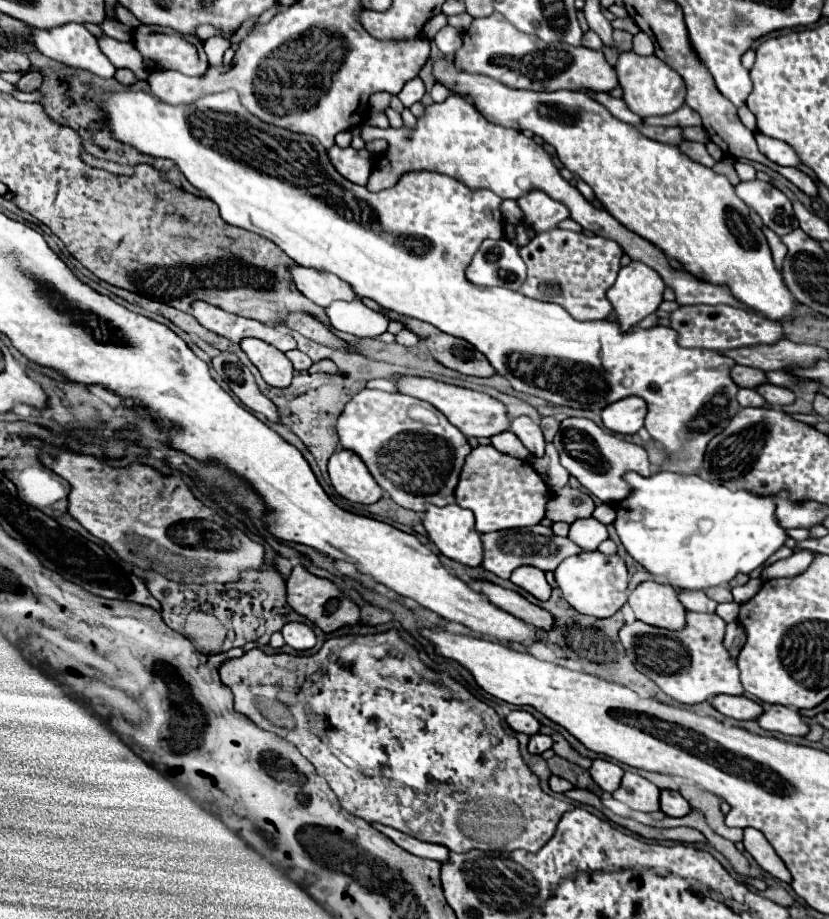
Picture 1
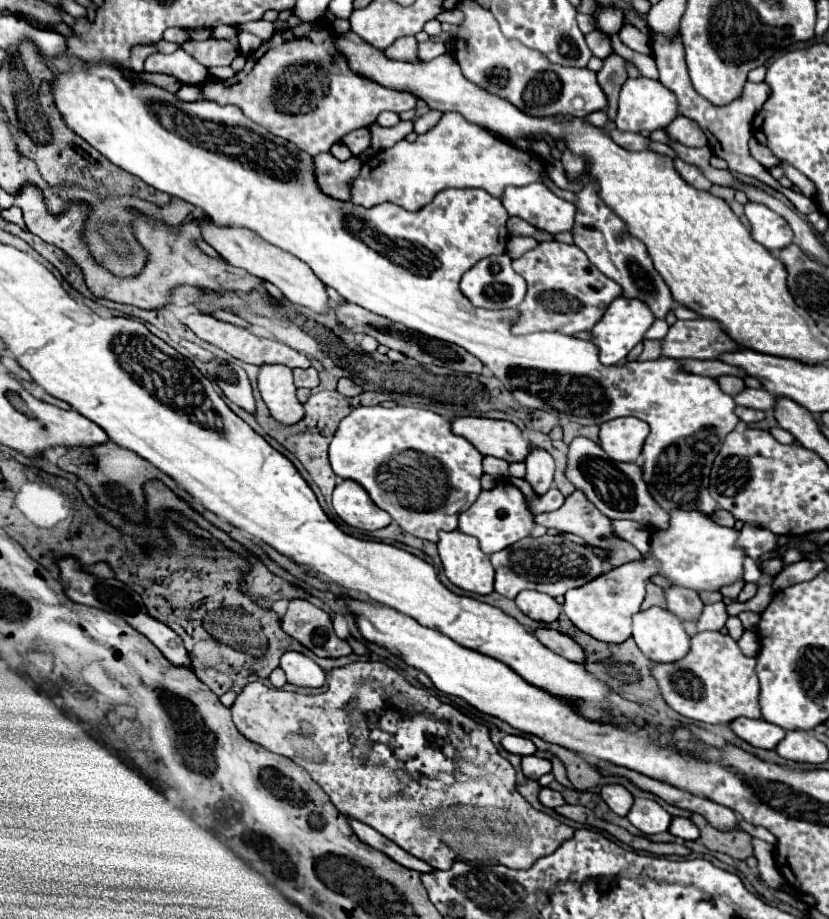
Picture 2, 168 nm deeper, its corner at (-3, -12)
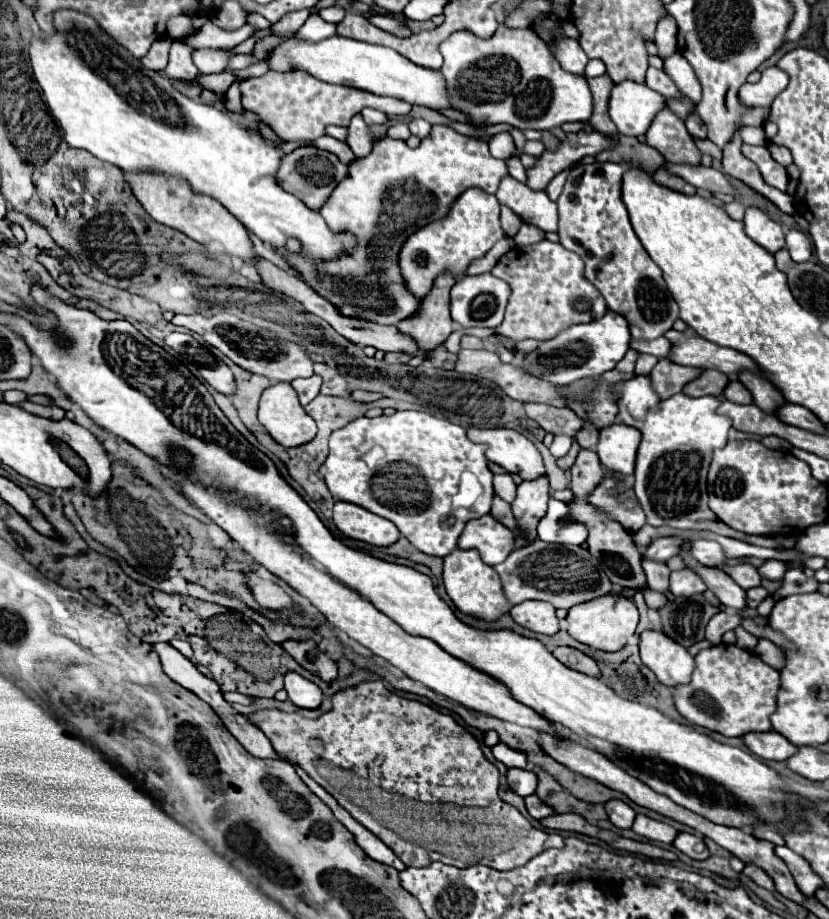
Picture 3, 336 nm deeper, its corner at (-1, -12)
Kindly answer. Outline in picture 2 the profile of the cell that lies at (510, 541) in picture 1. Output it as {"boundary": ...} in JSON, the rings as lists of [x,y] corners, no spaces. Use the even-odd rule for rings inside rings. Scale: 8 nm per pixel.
{"boundary":[[[545,534],[541,538],[523,538],[497,554],[491,554],[491,564],[495,568],[495,592],[505,598],[515,598],[521,590],[539,590],[553,598],[563,596],[569,588],[583,586],[595,576],[603,574],[605,568],[601,560],[585,550],[581,544],[565,540],[561,536]]]}

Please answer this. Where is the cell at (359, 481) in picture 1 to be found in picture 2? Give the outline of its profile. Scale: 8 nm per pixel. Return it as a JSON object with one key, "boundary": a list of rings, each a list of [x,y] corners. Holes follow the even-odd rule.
{"boundary":[[[341,480],[335,486],[333,508],[343,522],[359,530],[377,530],[391,524],[389,514],[385,514],[385,510],[377,510],[377,506],[369,502],[369,494],[365,494],[357,482]]]}

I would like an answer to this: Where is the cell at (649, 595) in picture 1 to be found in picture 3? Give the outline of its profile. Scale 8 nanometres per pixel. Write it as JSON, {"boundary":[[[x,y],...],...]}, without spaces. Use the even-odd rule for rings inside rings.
{"boundary":[[[647,630],[639,638],[639,650],[643,664],[663,682],[665,686],[681,686],[691,682],[695,668],[693,656],[677,642],[667,638],[659,630]]]}

